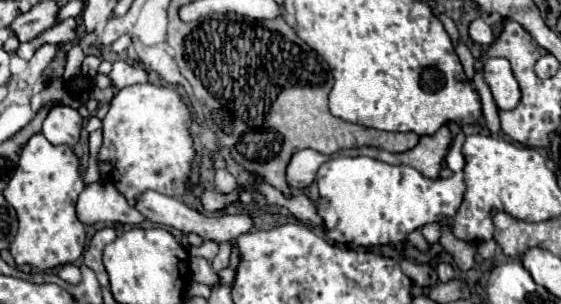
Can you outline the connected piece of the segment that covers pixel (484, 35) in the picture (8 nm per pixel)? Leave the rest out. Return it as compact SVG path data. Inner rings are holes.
M476 19L470 23L470 37L480 45L490 45L494 41L492 29L482 19Z

